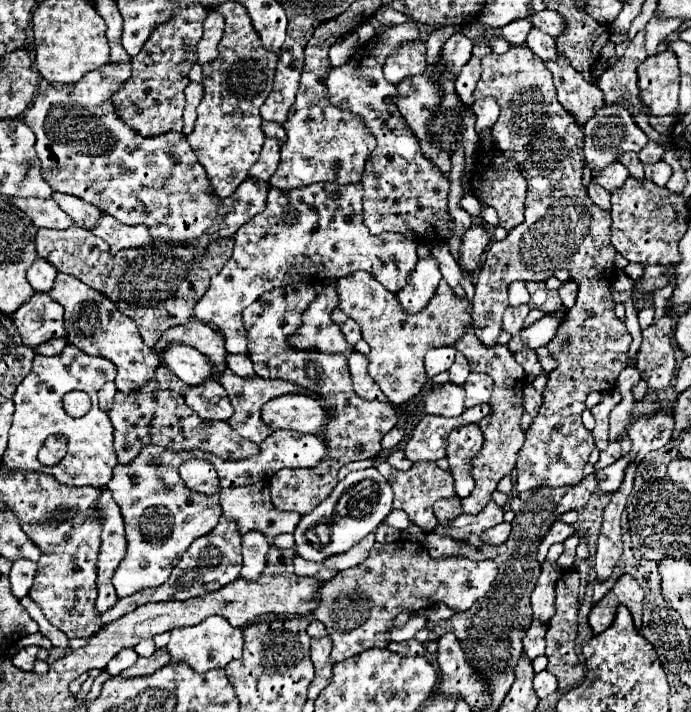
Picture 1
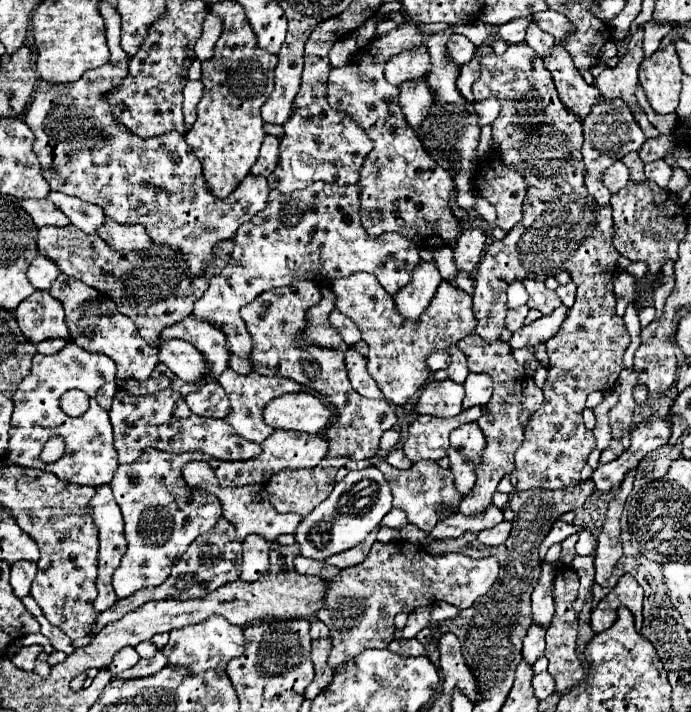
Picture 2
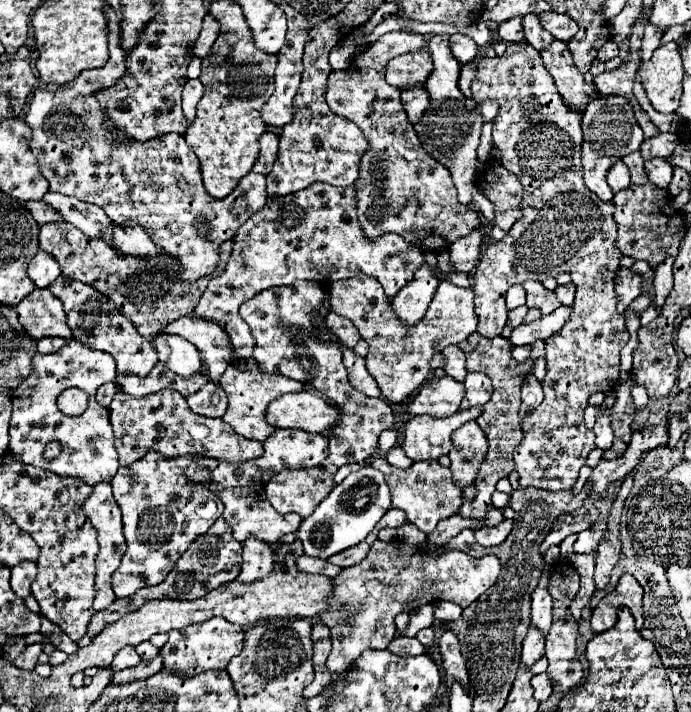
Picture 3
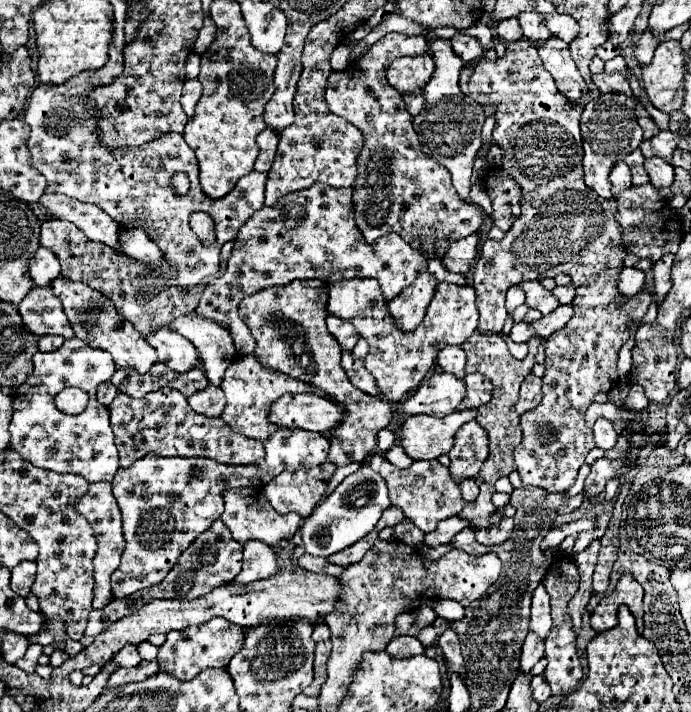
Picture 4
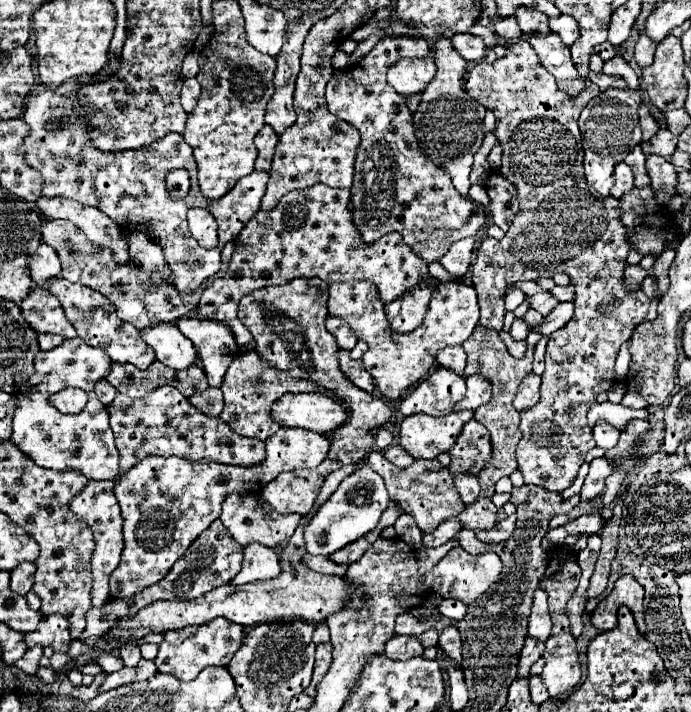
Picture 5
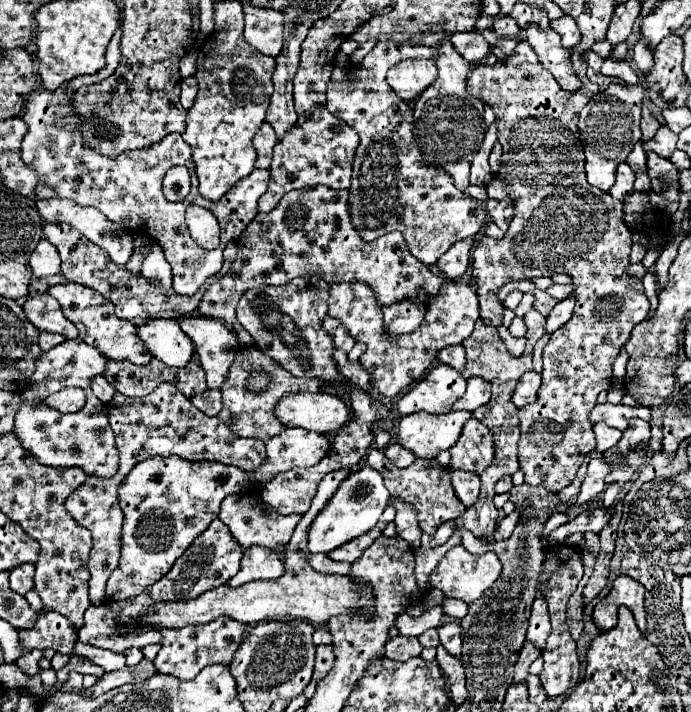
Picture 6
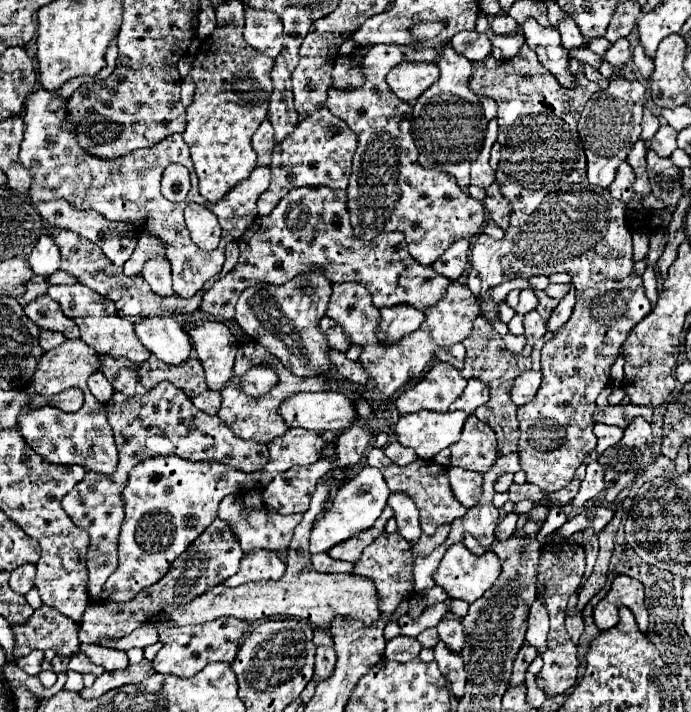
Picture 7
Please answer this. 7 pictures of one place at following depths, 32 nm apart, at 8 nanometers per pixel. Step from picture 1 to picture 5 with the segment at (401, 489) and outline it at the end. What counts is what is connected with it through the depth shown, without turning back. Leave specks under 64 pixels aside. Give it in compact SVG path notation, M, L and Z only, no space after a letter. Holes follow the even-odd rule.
M374 450L368 456L368 464L384 478L386 488L390 492L390 500L396 502L408 514L412 514L422 532L434 532L434 528L442 520L458 516L458 504L444 504L444 466L438 460L414 460L410 468L400 470L392 462L388 462L380 450Z

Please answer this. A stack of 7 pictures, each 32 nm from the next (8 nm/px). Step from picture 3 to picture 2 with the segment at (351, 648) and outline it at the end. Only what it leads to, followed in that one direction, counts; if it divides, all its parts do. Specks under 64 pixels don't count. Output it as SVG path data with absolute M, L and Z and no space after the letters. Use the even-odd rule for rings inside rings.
M376 542L368 554L368 558L352 568L340 570L338 576L334 576L328 582L326 594L324 594L324 608L316 614L318 620L322 620L332 638L332 652L328 656L328 664L332 668L338 668L346 660L358 656L366 648L388 648L394 634L394 616L400 612L412 612L420 606L428 606L436 600L448 602L456 606L458 610L470 608L480 596L488 592L488 588L498 578L498 562L494 558L482 558L472 560L464 554L446 554L446 556L430 556L422 546L410 544L410 542Z

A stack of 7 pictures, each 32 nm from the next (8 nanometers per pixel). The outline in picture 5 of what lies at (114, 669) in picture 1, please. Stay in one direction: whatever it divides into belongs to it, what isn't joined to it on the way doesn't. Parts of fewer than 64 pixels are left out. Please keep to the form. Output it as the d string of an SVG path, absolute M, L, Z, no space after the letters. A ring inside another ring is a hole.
M128 644L128 648L124 646L124 648L118 652L118 656L120 656L120 660L124 662L124 666L136 666L136 664L140 662L140 658L142 658L136 644Z

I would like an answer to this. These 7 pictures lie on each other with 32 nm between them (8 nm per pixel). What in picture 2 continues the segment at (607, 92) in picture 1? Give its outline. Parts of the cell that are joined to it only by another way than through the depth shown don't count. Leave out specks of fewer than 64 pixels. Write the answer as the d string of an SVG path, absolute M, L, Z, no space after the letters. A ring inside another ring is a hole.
M638 30L628 44L632 44L632 50L628 50L614 68L606 68L598 78L596 78L596 86L602 92L604 100L614 100L614 98L622 98L630 108L632 114L638 122L638 126L644 130L644 134L648 138L654 138L658 134L658 130L646 120L640 120L638 116L644 116L644 110L640 108L638 100L636 100L636 84L638 84L638 66L644 60L644 50L642 50L642 36L644 32Z

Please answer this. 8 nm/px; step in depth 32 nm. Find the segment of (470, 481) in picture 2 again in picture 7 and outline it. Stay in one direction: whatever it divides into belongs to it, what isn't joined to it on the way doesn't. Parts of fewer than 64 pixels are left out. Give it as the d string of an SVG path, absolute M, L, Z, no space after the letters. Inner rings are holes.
M472 414L462 428L460 440L450 446L450 452L452 466L484 474L496 460L496 434Z

